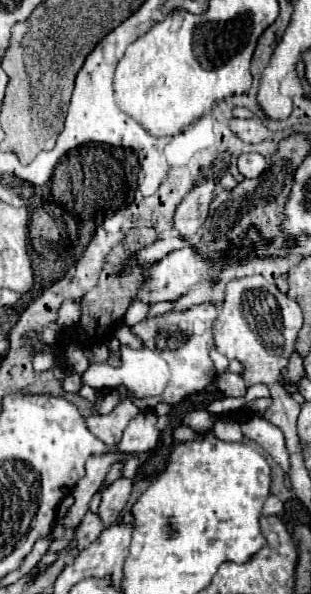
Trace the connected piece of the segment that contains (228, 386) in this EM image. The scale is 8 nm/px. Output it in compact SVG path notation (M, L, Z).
M225 371L217 377L217 387L225 397L245 397L247 393L247 385L243 383L241 375Z

